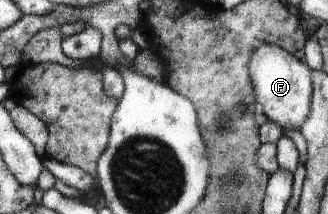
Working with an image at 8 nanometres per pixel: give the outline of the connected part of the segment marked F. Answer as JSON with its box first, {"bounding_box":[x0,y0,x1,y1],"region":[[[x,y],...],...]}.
{"bounding_box":[249,43,312,131],"region":[[[269,43],[260,44],[253,52],[251,61],[249,61],[249,74],[252,77],[252,85],[255,87],[256,91],[256,101],[259,106],[260,111],[268,118],[269,121],[273,121],[277,123],[283,131],[289,130],[289,128],[293,127],[293,130],[299,130],[299,126],[304,122],[304,120],[308,117],[309,109],[311,109],[312,104],[312,70],[306,65],[298,62],[295,57],[285,49],[277,45],[271,45]]]}

